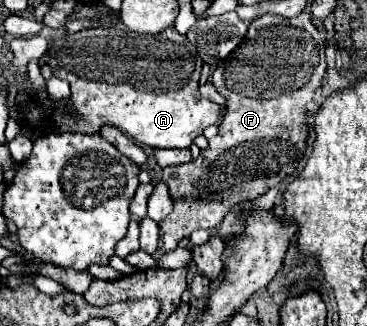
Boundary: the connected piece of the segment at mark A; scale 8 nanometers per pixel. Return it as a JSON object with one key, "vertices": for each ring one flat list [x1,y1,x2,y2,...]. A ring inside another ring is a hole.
{"vertices":[[91,28,91,30,81,30,77,34,67,34,59,40,53,42,51,50,49,50,49,62,47,62,55,76,57,78,63,78,71,84,71,102,75,106,75,120,73,116,69,116,69,120,59,120,59,130,61,132,99,132,99,128,103,124,111,124,111,126,117,126,121,132,129,134,135,142,139,144,145,144,145,146,153,146,153,148,189,148,193,144,193,140,203,134,203,130,211,124,217,124,219,116,221,116,221,106,203,98,199,94,199,74,201,74,201,66,203,66,203,60,199,56,199,52,193,48,193,44,189,44,189,40,185,36,181,36,175,28,165,28,163,32,159,34,137,34,137,32,131,32,131,30,125,30,125,28]]}

